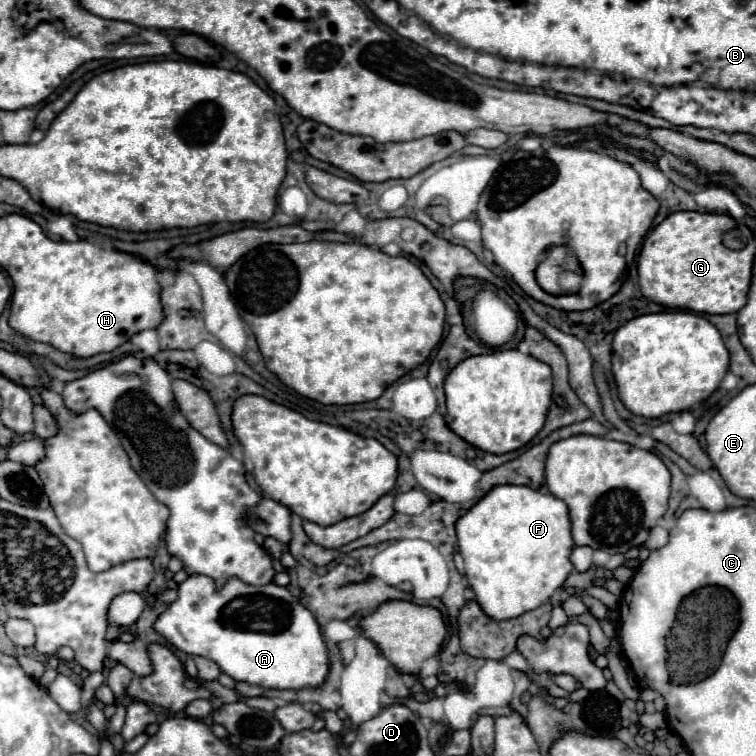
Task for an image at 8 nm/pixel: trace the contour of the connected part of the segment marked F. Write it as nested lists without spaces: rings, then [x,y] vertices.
[[[496,486],[456,522],[458,548],[476,602],[494,620],[522,616],[544,604],[574,570],[568,560],[574,542],[566,504],[524,486]]]

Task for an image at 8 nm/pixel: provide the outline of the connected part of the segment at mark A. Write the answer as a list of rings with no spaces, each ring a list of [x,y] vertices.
[[[190,574],[178,586],[178,598],[156,620],[154,628],[178,650],[214,660],[236,682],[262,688],[320,688],[328,676],[328,648],[316,614],[274,582],[264,586],[230,578],[222,588],[202,574]]]

